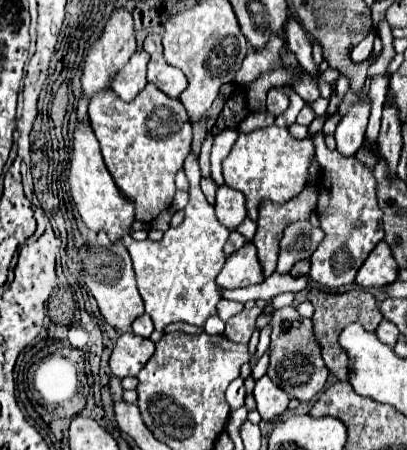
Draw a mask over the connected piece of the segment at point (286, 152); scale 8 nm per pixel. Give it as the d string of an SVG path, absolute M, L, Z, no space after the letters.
M271 125L247 135L245 133L239 135L231 153L227 155L227 159L223 159L223 177L227 187L237 189L247 197L249 219L257 221L259 205L263 201L287 203L305 189L313 159L315 147L309 137L293 139L287 129Z

